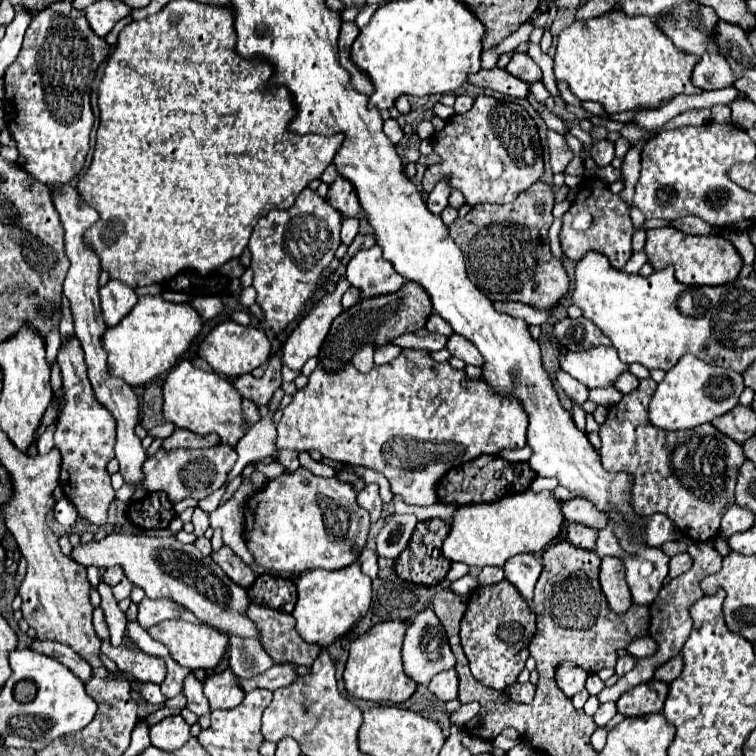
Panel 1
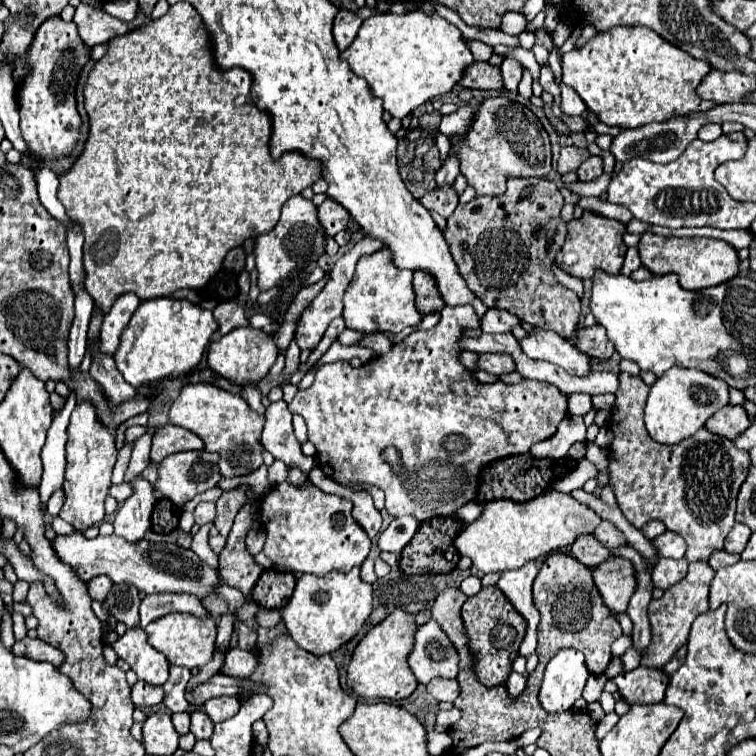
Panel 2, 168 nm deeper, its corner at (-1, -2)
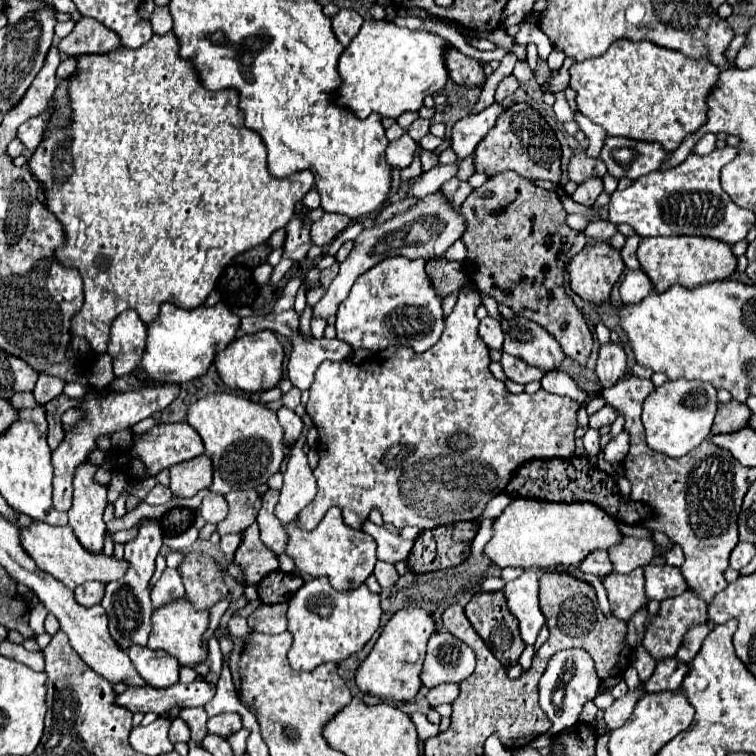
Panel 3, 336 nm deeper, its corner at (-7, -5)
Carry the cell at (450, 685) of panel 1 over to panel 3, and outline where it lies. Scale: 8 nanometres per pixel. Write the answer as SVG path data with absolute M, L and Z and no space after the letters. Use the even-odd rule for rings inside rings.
M440 684L436 688L430 688L428 692L428 702L432 708L436 708L438 704L452 704L458 698L458 684Z

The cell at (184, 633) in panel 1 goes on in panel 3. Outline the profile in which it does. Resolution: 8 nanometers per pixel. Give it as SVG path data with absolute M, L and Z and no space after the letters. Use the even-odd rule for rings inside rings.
M186 598L168 602L168 606L160 606L154 610L148 648L166 650L174 658L178 658L182 666L204 662L208 658L208 652L202 648L200 640L202 640L202 634L206 632L206 626L208 626L208 610L196 610Z

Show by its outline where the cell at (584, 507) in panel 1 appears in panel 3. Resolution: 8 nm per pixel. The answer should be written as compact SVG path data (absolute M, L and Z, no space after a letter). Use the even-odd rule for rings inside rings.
M624 536L620 546L608 550L608 556L614 564L614 572L628 574L634 568L646 566L654 558L654 542L650 538L634 538Z

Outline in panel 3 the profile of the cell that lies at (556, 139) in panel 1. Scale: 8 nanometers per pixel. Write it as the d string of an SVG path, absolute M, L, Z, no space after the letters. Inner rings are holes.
M584 152L574 154L568 164L568 178L576 184L586 182L590 178L604 178L606 166L600 162L600 158L588 158Z

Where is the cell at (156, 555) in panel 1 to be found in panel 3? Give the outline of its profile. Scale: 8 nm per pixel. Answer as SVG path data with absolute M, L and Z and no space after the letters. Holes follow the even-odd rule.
M32 522L30 526L20 528L20 544L22 544L24 552L36 562L38 570L44 570L50 576L54 576L56 580L64 582L70 590L74 590L76 586L88 582L88 580L108 584L116 578L122 578L124 566L128 566L128 562L118 562L114 556L108 558L102 552L88 554L88 550L84 550L78 542L78 538L72 534L70 526L48 526L44 522Z

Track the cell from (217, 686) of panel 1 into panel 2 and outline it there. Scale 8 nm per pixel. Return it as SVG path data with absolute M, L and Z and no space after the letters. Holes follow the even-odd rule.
M214 697L204 703L204 711L214 723L236 715L238 709L240 709L240 699L234 699L234 697Z

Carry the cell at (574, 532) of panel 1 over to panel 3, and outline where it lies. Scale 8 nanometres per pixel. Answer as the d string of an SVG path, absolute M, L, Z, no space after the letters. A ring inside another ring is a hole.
M596 550L592 556L588 556L582 564L580 564L580 570L584 574L594 574L594 576L608 576L612 572L612 562L608 558L608 554L604 550Z

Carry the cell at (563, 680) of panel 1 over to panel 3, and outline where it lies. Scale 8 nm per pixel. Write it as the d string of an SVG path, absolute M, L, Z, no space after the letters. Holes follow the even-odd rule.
M570 648L554 654L548 662L546 672L542 674L538 682L540 690L540 708L548 714L552 720L552 736L560 734L562 730L574 726L578 722L580 710L588 700L594 700L594 696L600 690L600 678L594 670L594 660L580 648Z

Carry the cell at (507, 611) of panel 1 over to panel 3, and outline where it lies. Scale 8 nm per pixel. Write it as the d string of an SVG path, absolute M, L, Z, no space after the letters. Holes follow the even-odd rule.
M480 592L476 596L472 596L472 600L466 604L466 616L470 620L470 624L474 626L474 630L480 634L480 638L486 642L486 646L492 650L492 654L504 664L504 666L512 666L518 662L520 654L524 652L526 644L520 638L518 632L518 622L512 616L512 612L506 606L506 598L502 592Z

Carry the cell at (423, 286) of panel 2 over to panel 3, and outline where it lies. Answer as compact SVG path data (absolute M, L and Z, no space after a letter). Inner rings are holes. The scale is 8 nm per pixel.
M444 256L428 260L426 272L428 272L438 296L442 296L442 298L450 292L456 292L468 278L462 262L450 262Z

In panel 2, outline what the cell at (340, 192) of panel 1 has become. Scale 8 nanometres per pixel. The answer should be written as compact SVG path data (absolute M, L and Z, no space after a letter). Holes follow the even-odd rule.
M326 197L326 201L318 207L318 217L322 219L322 225L326 227L326 233L330 237L334 237L338 231L348 227L350 221L350 213L346 213L338 201Z

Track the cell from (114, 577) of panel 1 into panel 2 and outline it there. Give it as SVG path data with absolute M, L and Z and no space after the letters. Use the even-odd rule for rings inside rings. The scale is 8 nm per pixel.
M94 577L92 581L88 581L90 597L92 597L92 599L98 599L98 601L104 601L106 595L110 593L112 585L114 585L114 583L112 583L110 577Z

